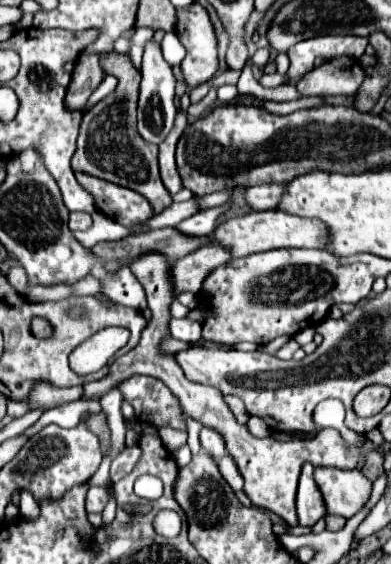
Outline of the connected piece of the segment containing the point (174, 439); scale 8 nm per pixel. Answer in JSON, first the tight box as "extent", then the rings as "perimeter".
{"extent":[160,427,188,453],"perimeter":[[[162,427],[160,437],[162,437],[164,445],[168,447],[168,451],[174,453],[174,451],[187,443],[188,435],[184,431],[172,431],[172,427]]]}

